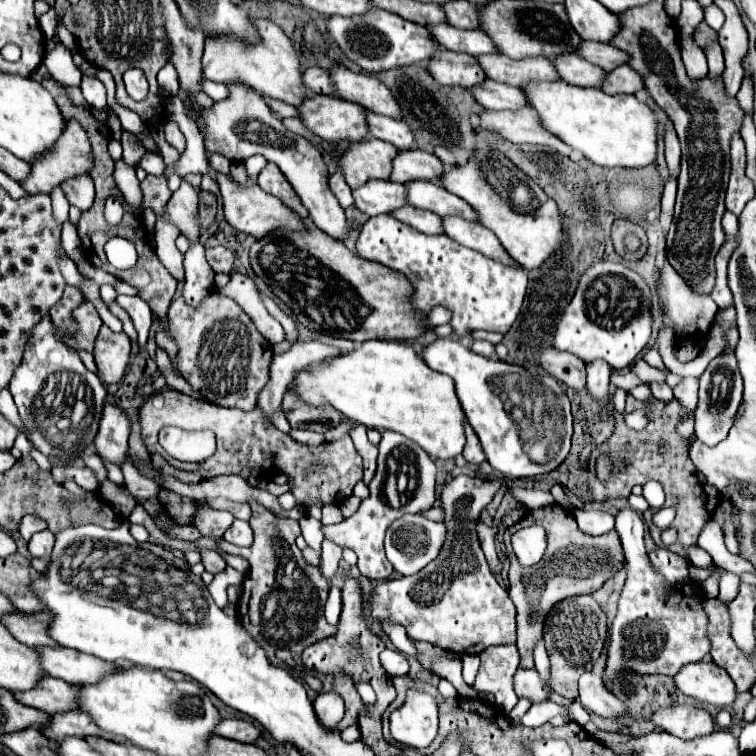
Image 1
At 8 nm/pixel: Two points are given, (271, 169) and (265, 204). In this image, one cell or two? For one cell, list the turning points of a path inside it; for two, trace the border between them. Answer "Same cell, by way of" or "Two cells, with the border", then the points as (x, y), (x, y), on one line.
Two cells, with the border (254, 182), (264, 192), (280, 199), (289, 209), (298, 213), (300, 218), (302, 218)

